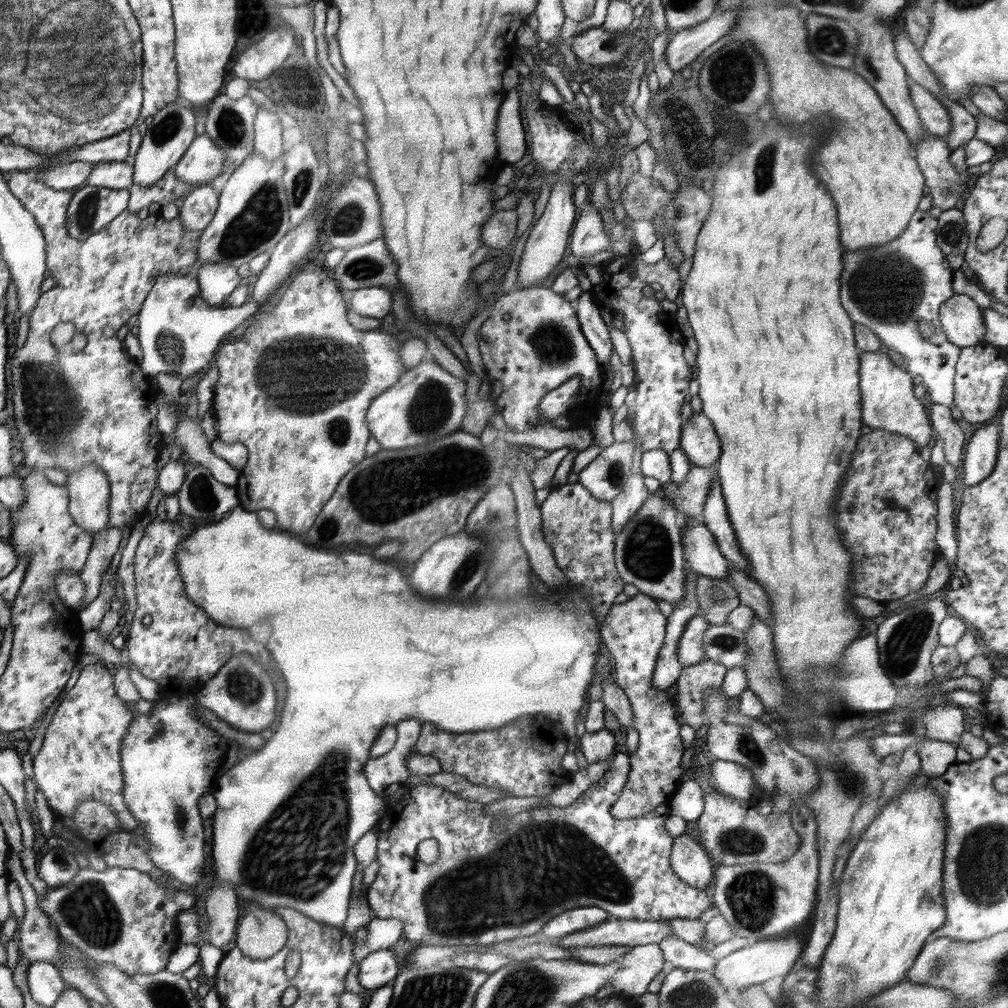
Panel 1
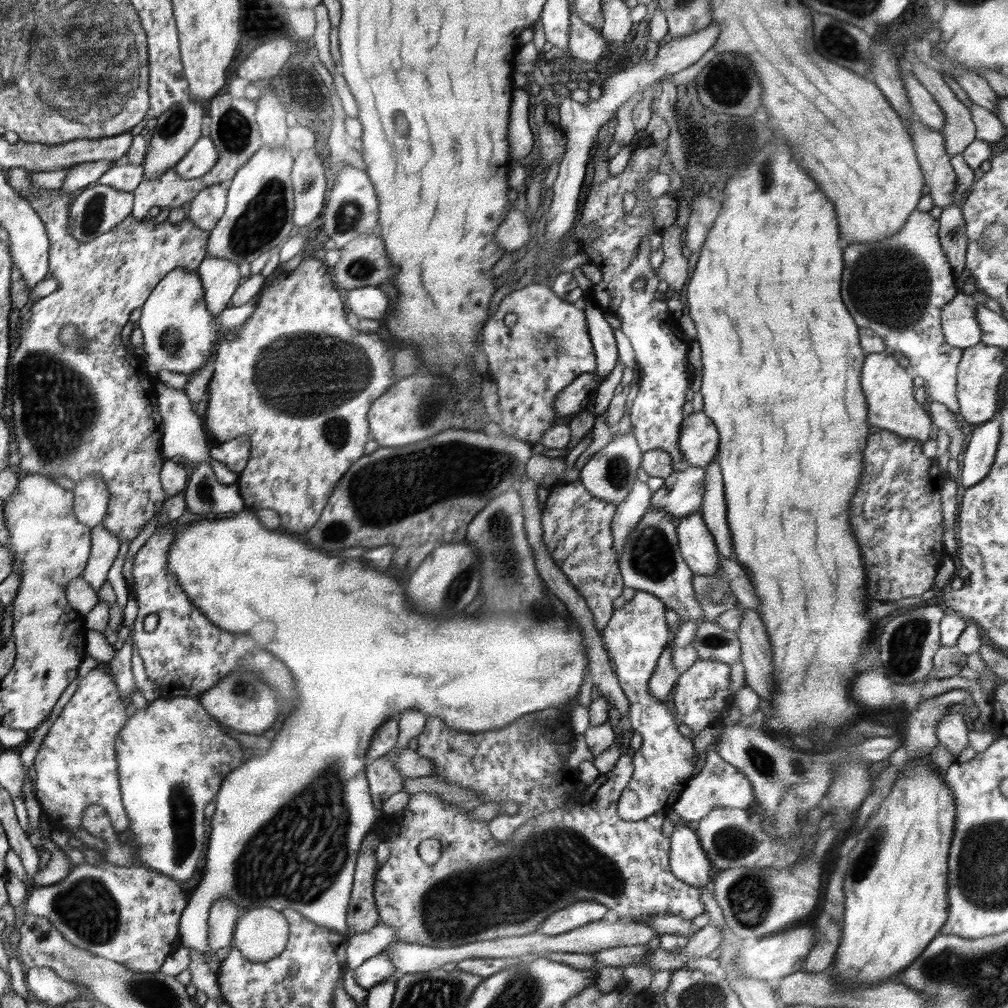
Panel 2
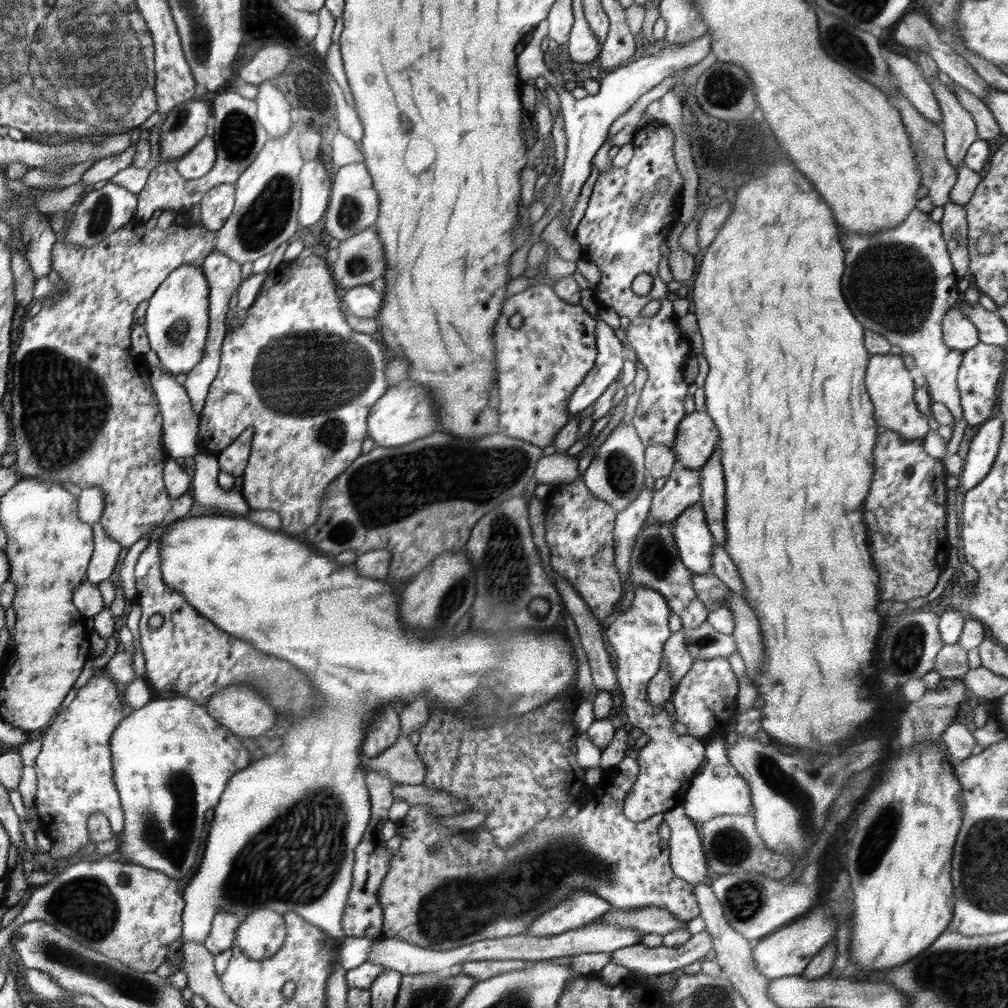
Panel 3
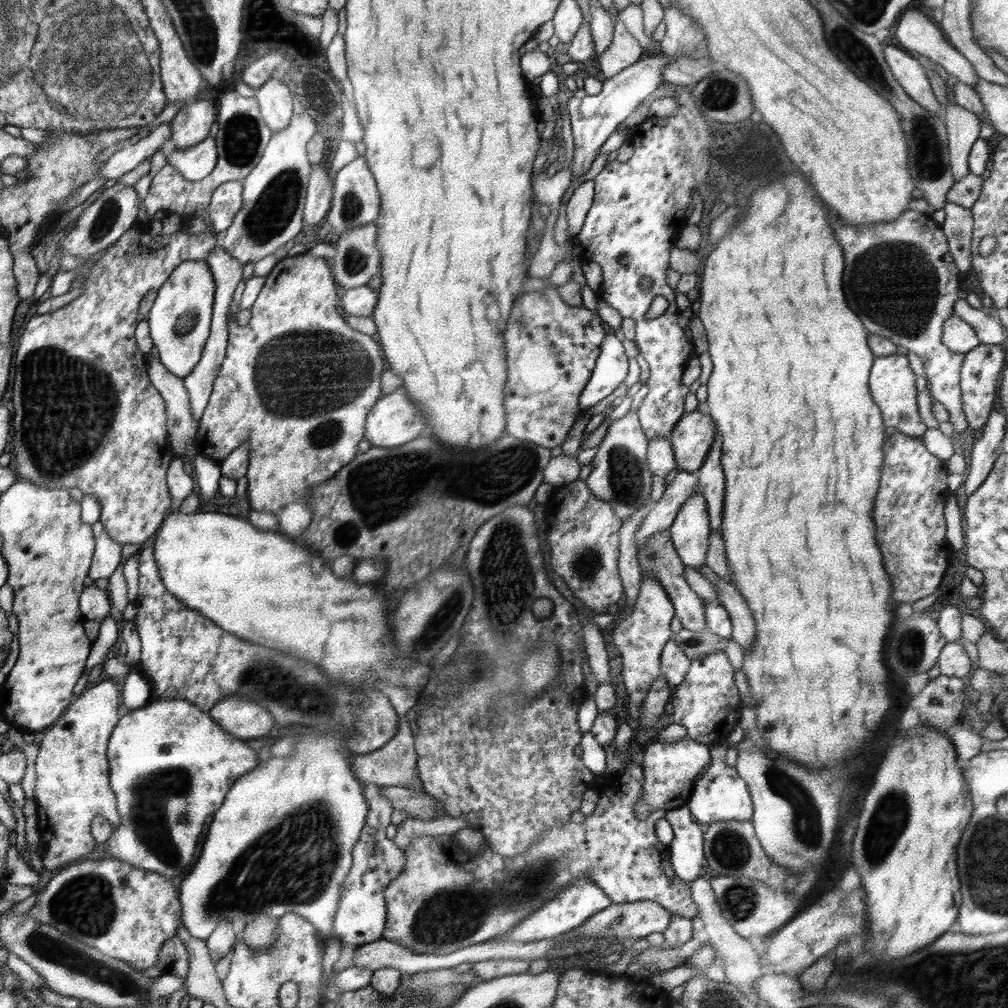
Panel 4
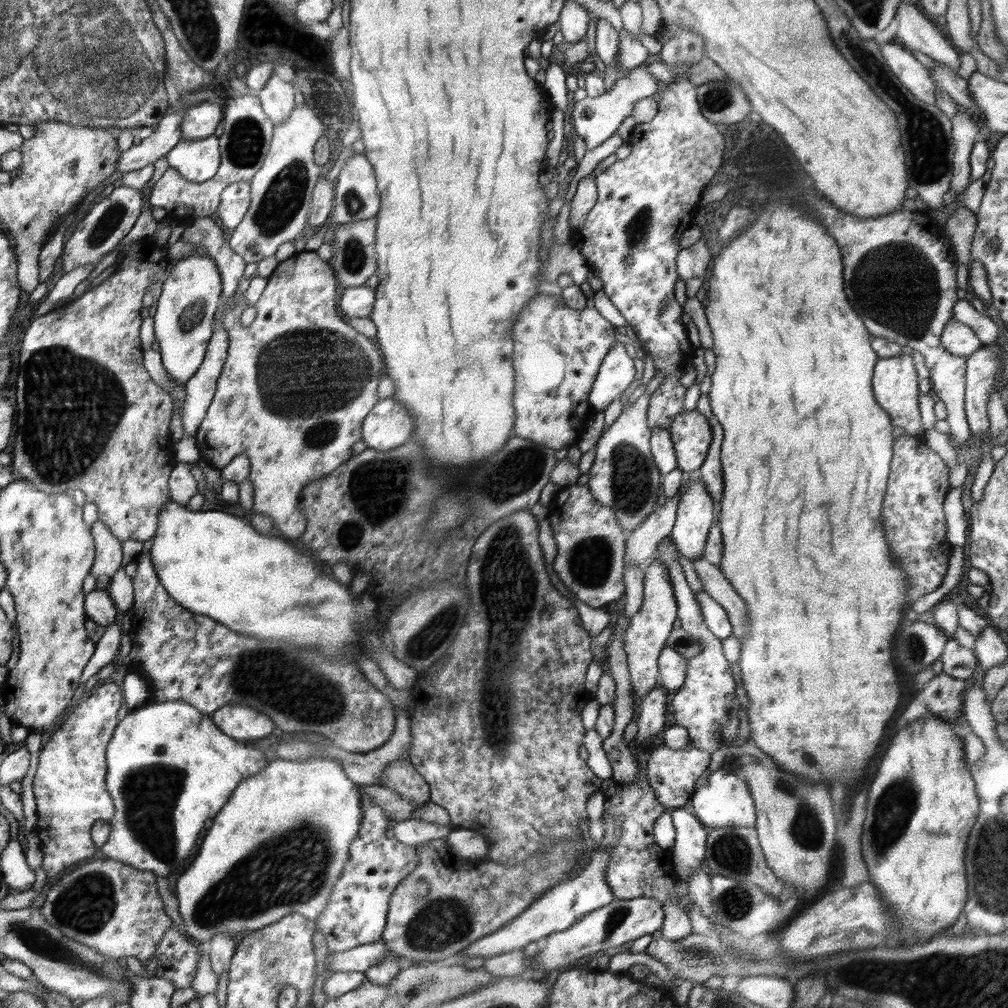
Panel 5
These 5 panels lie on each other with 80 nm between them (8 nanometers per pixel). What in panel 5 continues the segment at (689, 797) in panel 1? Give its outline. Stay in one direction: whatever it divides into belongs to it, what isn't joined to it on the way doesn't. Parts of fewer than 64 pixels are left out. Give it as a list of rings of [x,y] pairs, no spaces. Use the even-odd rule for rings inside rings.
[[[727,766],[713,768],[708,782],[698,787],[691,798],[694,814],[698,821],[713,829],[720,827],[755,828],[755,804],[746,780],[739,777],[737,772]]]

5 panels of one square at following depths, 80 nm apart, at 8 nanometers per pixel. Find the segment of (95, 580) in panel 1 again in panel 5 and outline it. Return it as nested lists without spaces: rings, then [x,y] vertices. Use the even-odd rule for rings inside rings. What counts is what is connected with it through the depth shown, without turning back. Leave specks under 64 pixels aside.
[[[100,520],[92,524],[91,533],[95,542],[92,576],[114,576],[114,573],[122,566],[123,548],[121,541]]]

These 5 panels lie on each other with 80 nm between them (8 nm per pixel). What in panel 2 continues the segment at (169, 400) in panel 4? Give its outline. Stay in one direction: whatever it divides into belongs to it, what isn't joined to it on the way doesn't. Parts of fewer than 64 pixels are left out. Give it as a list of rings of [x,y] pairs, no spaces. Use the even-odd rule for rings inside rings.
[[[153,378],[158,402],[159,412],[163,421],[163,435],[161,438],[161,453],[167,459],[188,459],[197,462],[210,462],[212,470],[220,484],[229,486],[237,483],[239,474],[229,470],[221,462],[209,456],[212,444],[207,441],[207,436],[203,431],[203,420],[198,417],[190,407],[189,398],[182,389],[166,386],[158,378]]]

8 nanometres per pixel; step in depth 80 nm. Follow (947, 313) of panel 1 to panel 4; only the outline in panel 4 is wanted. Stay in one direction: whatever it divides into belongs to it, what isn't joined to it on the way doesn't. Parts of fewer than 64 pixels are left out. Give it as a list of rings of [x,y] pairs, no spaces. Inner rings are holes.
[[[955,314],[944,321],[942,343],[959,356],[966,355],[980,344],[975,330]]]

